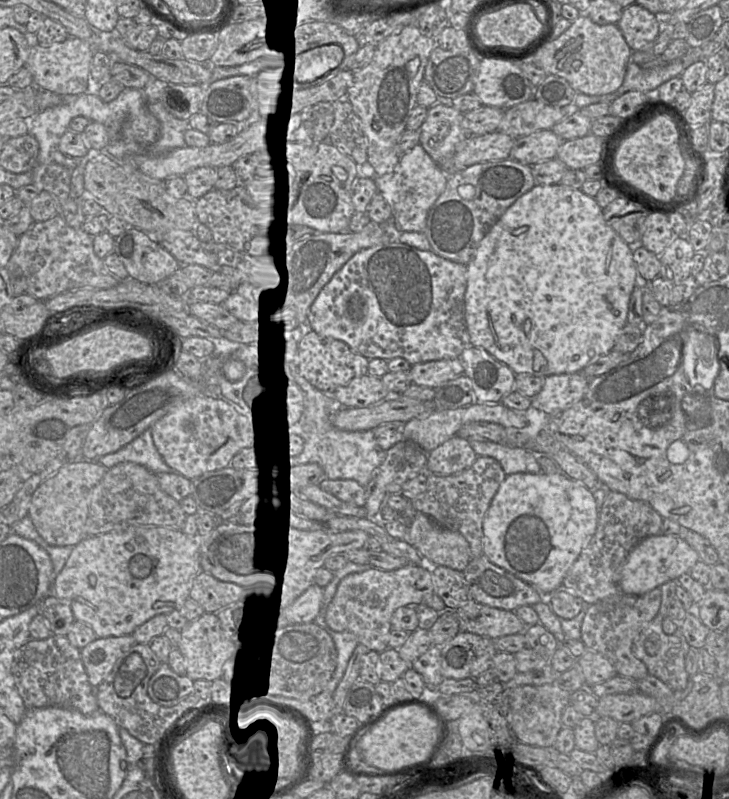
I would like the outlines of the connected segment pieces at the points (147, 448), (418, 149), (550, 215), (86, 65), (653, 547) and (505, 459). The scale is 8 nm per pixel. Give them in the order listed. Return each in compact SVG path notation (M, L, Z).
M150 429L144 431L116 452L104 455L92 461L98 461L98 463L105 466L107 469L120 463L133 462L146 467L154 473L174 472L165 463L158 452L153 442Z
M419 144L401 155L399 163L392 172L374 177L377 193L380 193L391 207L396 233L424 231L428 212L444 191L448 179L449 175Z
M561 184L535 185L518 198L479 244L473 259L467 265L465 293L465 325L471 345L485 348L516 374L526 373L546 377L554 374L581 372L589 363L610 352L620 329L627 322L631 294L639 282L633 260L633 246L628 245L603 217L603 209L595 198Z
M70 36L49 46L32 45L25 66L32 73L34 85L61 95L79 95L89 87L93 52L88 42Z
M658 534L640 541L627 557L621 574L621 592L642 595L669 581L677 581L700 560L698 553L678 535Z
M469 440L478 456L488 456L496 459L506 475L514 473L539 473L541 467L531 451L489 440Z

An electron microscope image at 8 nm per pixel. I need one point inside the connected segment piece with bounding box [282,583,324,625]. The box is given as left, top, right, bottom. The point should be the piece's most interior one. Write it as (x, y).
(305, 609)

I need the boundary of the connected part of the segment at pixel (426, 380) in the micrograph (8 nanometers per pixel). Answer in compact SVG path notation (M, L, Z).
M460 357L417 363L407 372L410 382L433 389L464 374Z

